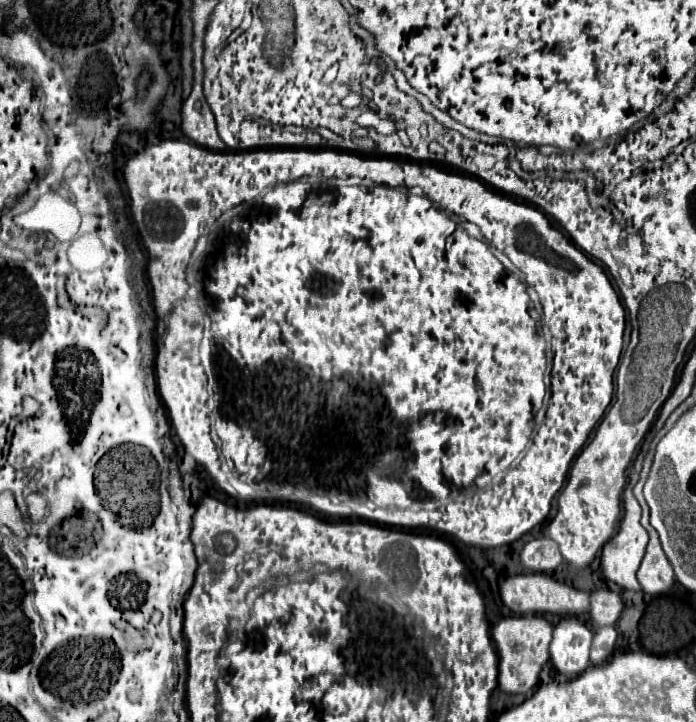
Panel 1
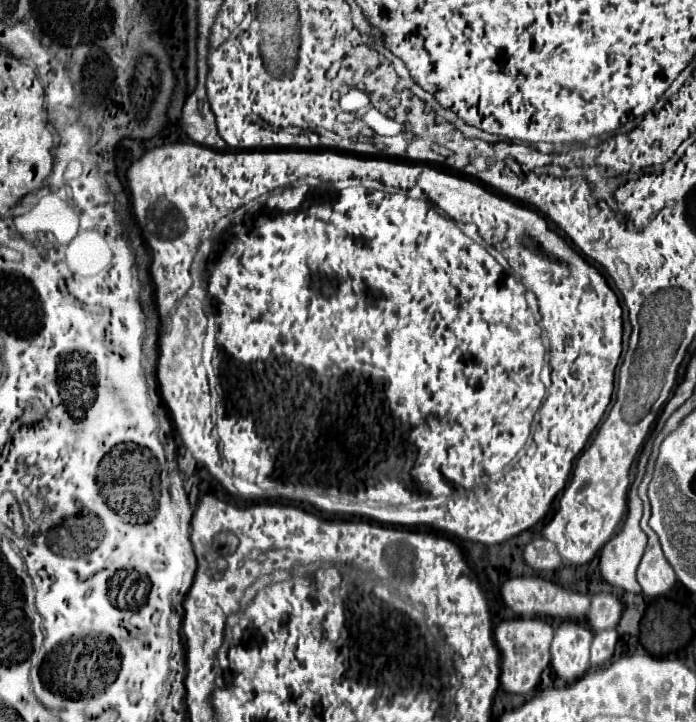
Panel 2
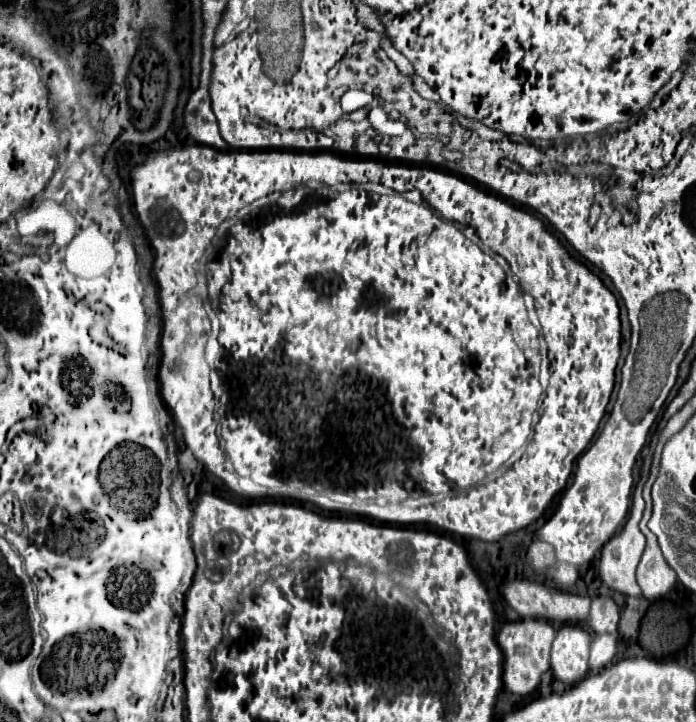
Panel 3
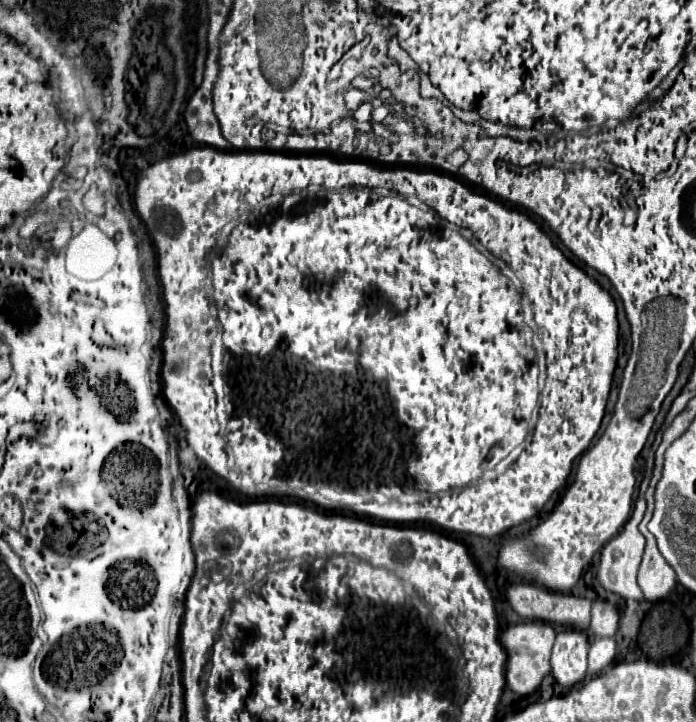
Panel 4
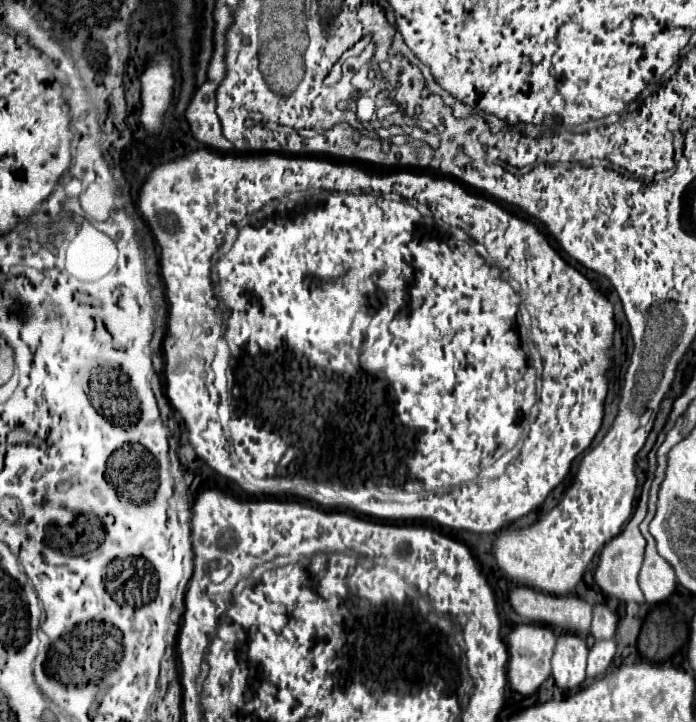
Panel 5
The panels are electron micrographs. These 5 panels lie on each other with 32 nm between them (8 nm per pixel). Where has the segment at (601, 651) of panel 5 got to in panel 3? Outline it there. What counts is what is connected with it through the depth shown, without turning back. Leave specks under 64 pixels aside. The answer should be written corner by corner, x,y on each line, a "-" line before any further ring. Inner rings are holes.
596,634
590,646
590,670
604,668
616,652
616,634

